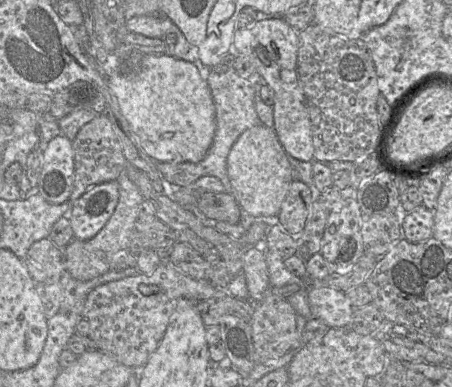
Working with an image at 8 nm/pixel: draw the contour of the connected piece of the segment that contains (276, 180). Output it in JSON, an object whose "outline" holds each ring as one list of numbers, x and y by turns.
{"outline":[[264,124,255,125,246,129,232,145,227,157,227,174,232,186,232,195,235,197,244,213,267,224,277,224,277,215,281,209,289,186,294,180,294,172,287,159,287,153,282,147,273,128]]}

